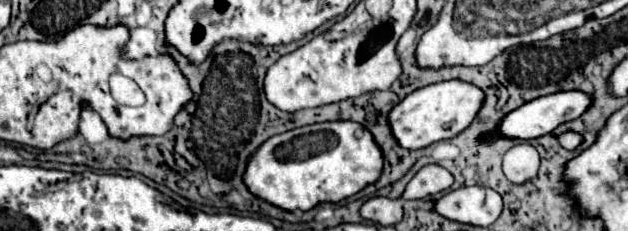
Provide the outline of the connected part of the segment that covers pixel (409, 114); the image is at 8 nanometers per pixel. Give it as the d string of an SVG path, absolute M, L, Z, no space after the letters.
M459 79L441 81L409 93L389 113L389 125L401 147L425 149L431 143L451 139L459 135L463 129L467 129L475 119L475 113L479 113L481 105L483 105L483 91L477 85Z

